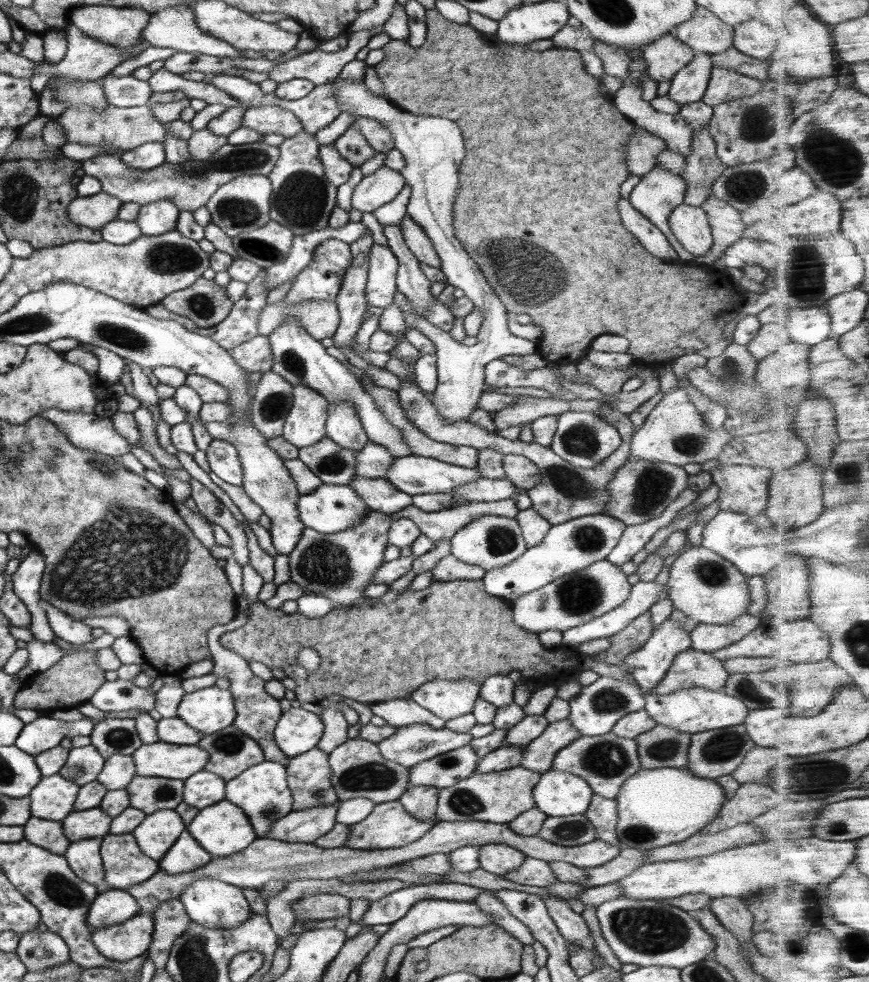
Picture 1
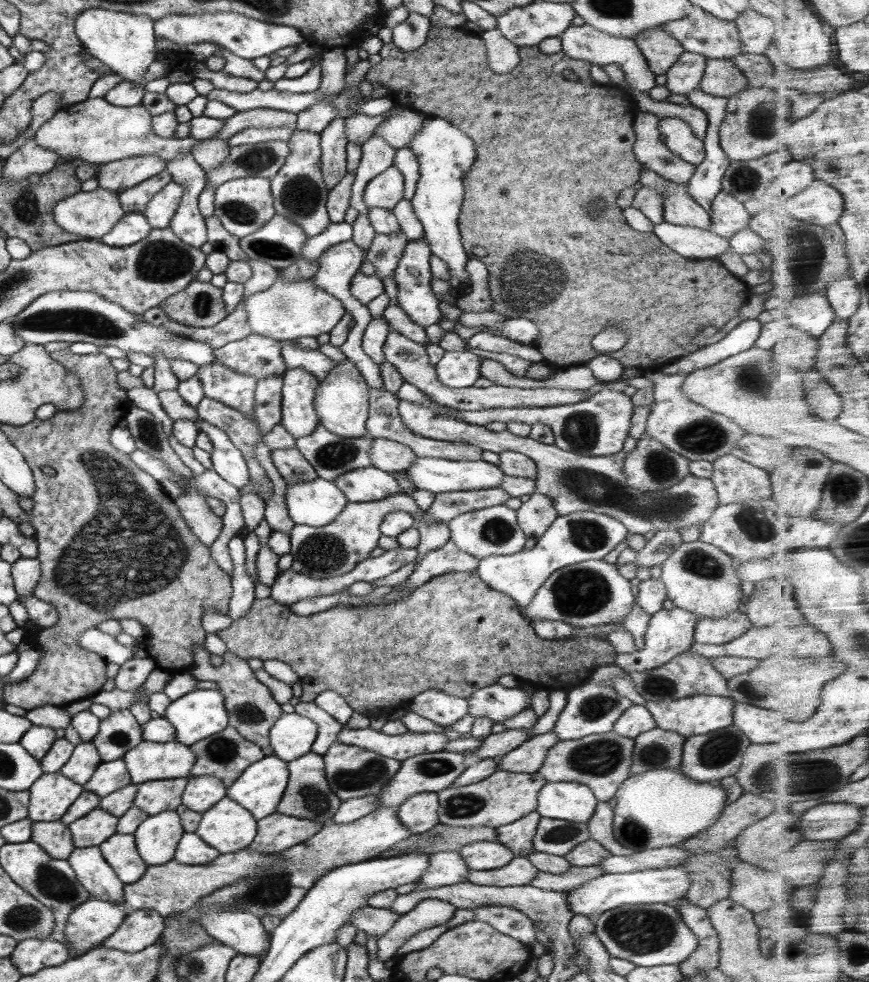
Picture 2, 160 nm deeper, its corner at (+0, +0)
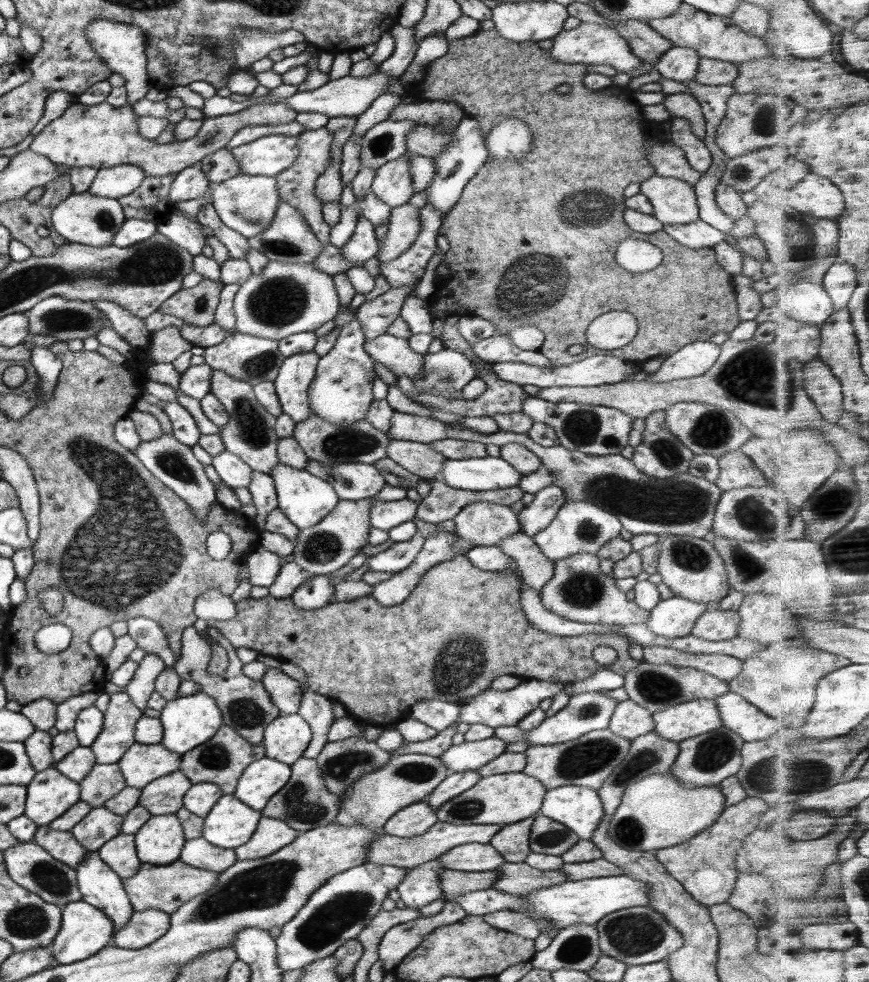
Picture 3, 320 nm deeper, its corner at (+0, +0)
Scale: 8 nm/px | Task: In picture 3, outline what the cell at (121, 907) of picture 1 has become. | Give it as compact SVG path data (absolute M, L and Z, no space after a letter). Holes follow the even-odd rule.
M84 901L69 902L61 909L61 927L54 937L51 949L54 962L52 965L70 964L83 961L99 952L108 944L112 944L115 930L113 921L101 910Z

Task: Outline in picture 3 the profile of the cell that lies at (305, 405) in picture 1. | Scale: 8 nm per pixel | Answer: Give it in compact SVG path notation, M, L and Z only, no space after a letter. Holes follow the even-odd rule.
M304 352L288 356L274 379L275 391L284 413L293 418L295 424L310 416L308 387L314 380L319 361L318 354Z

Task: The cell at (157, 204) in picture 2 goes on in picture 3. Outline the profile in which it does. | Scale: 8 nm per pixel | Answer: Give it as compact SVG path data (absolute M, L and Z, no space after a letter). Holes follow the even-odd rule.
M200 164L186 167L173 180L169 192L170 204L174 206L177 202L196 200L209 191L211 185Z

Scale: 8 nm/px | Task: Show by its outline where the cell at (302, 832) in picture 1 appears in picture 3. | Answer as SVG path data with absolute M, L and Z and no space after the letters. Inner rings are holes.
M261 816L250 841L234 849L238 861L250 861L270 856L298 838L298 832L278 818Z

